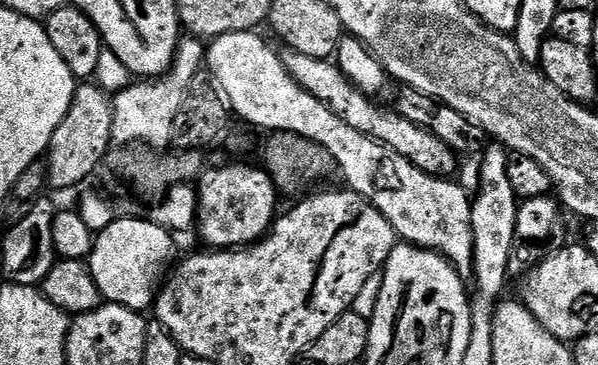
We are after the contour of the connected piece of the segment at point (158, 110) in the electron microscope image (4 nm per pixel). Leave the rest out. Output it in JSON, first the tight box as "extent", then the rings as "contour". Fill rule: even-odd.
{"extent":[112,34,207,152],"contour":[[[184,34],[179,37],[177,54],[169,72],[163,77],[152,80],[132,82],[124,90],[113,95],[112,140],[117,147],[128,144],[148,144],[159,152],[167,151],[171,147],[172,126],[175,115],[179,113],[180,106],[189,91],[192,78],[203,71],[207,54],[205,43],[196,36]]]}

